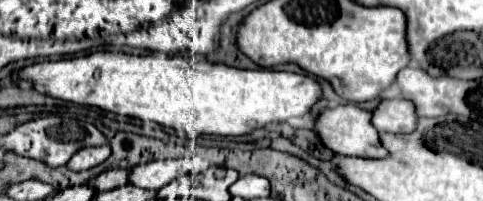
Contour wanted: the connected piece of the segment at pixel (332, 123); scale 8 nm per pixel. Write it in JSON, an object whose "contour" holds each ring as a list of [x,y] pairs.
{"contour":[[[346,103],[346,105],[338,105],[334,109],[324,109],[314,121],[314,125],[316,125],[314,131],[320,137],[320,141],[324,143],[324,147],[334,151],[336,155],[370,157],[370,159],[388,157],[388,151],[382,147],[382,143],[378,139],[378,131],[370,123],[370,117],[372,117],[370,111],[364,111],[352,103]]]}

